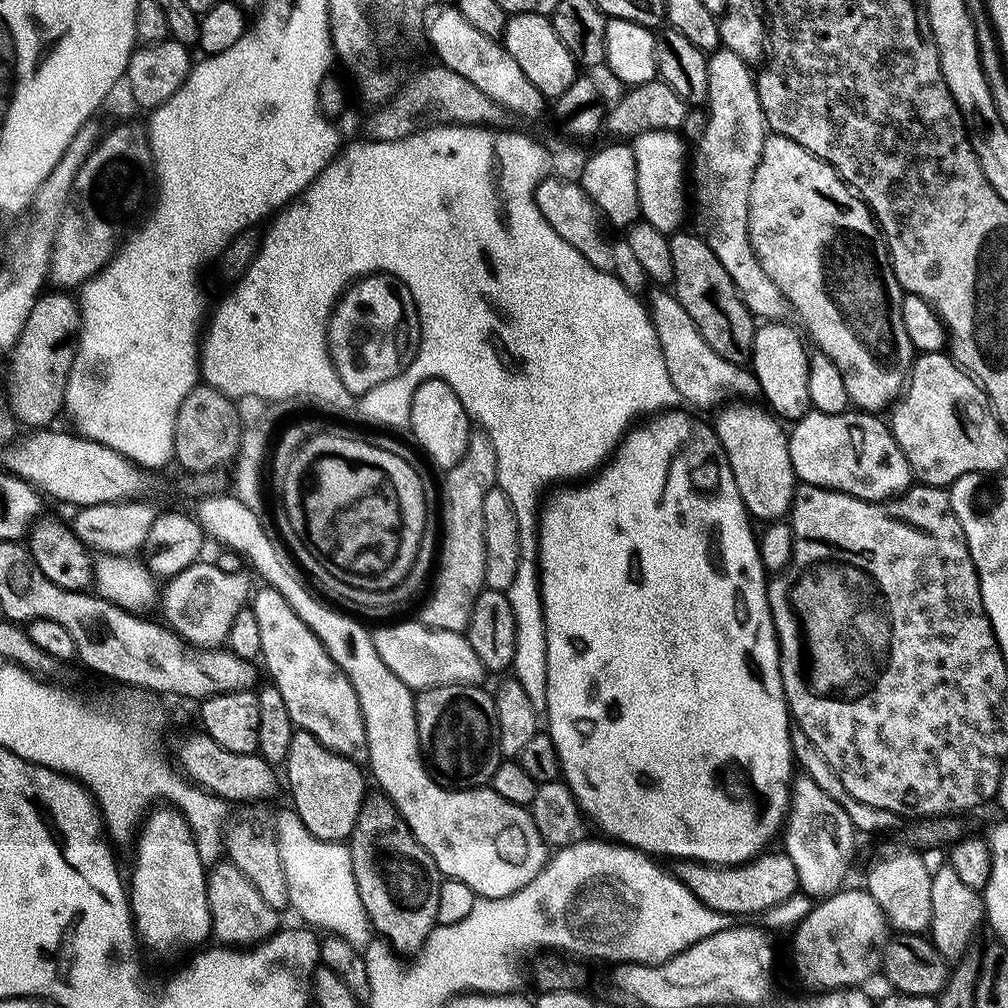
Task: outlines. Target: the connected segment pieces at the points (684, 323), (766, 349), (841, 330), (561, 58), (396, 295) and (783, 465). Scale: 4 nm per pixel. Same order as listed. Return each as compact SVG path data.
M652 290L646 296L648 315L652 318L652 325L658 334L658 342L662 350L662 358L666 358L666 370L670 370L670 380L679 399L684 400L734 400L748 390L750 372L747 367L739 368L732 360L723 360L712 349L709 337L686 314L682 302L678 302L675 291Z
M764 322L759 326L761 328L757 330L756 337L752 340L752 364L750 363L755 383L756 380L760 383L760 392L768 399L767 407L781 421L798 421L810 410L808 402L809 349L804 349L804 344L800 341L801 333L799 331L796 333L788 322Z
M768 134L764 137L760 161L754 170L754 178L750 186L748 229L752 239L752 249L756 252L762 270L766 270L766 274L770 274L774 286L778 286L778 290L782 290L782 294L788 300L789 309L793 313L797 312L800 315L800 320L804 323L805 328L803 328L803 331L805 333L808 331L812 335L812 340L816 343L815 347L818 351L826 354L826 358L830 358L830 362L834 362L834 366L838 366L838 371L842 374L842 382L846 386L849 401L860 410L891 409L892 405L903 396L905 388L908 387L908 375L912 372L912 362L916 359L918 353L910 342L910 334L906 334L906 326L902 323L902 302L906 293L900 287L898 278L892 269L888 243L884 241L884 231L880 229L880 225L877 224L876 218L867 204L860 199L854 189L826 161L814 154L810 154L810 150L806 150L806 146L798 146L798 142L794 142L785 136Z
M525 12L513 13L504 27L502 43L518 66L525 71L526 78L529 78L547 99L555 100L575 82L578 66L566 46L558 40L549 17Z
M361 276L336 301L332 316L328 319L328 352L332 355L332 365L338 370L338 378L342 378L353 394L369 392L371 388L387 385L388 381L400 376L416 357L419 345L420 315L416 303L410 290L396 276Z
M732 402L716 416L716 437L728 459L738 494L753 521L780 522L789 515L792 493L798 487L796 471L790 462L788 432L767 407Z

